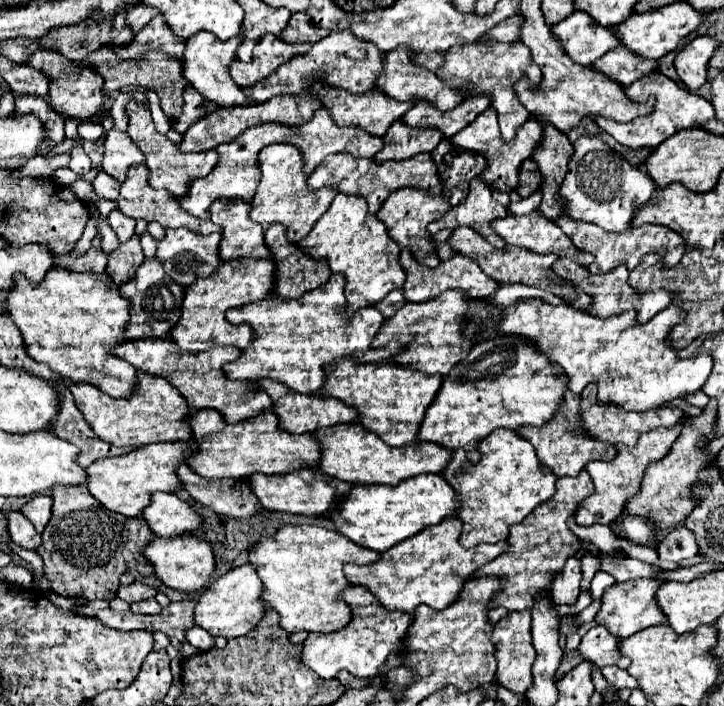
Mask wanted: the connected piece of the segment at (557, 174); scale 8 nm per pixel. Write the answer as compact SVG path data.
M542 123L542 141L538 149L534 149L532 159L538 163L544 177L544 195L538 211L548 219L562 215L562 205L558 205L558 185L566 175L568 159L572 153L574 149L568 137L554 129L554 125Z

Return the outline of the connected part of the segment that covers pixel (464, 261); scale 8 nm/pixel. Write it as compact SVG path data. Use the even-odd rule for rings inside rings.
M406 249L400 251L400 265L406 273L406 283L404 283L404 297L406 301L426 301L430 297L436 297L442 291L448 289L462 289L464 295L468 295L470 299L482 299L490 293L494 293L498 289L498 283L494 279L490 279L486 273L482 273L482 269L478 269L478 265L474 261L470 261L470 257L462 257L460 253L454 255L454 259L440 263L434 269L426 269L426 265L418 265L418 261L414 261L414 257L410 257L410 253L406 253Z

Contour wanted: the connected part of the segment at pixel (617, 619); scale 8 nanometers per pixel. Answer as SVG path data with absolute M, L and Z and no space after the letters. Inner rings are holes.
M632 579L626 583L614 583L612 587L608 587L604 591L602 607L596 613L594 621L598 625L606 627L616 639L626 639L640 629L668 623L664 619L664 613L660 613L658 603L654 601L654 593L658 591L658 585L660 585L660 581L656 581L656 579Z

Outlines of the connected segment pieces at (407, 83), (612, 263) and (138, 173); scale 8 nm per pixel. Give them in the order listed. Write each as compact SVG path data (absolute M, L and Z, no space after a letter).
M392 49L384 55L384 69L376 77L374 89L382 91L384 95L388 95L392 99L406 101L406 103L408 101L426 101L440 111L450 111L462 101L462 97L458 97L458 93L454 93L454 89L446 89L446 85L442 85L442 81L438 81L438 77L434 77L432 71L412 65L410 53L406 53L406 49Z
M566 215L558 217L556 223L572 239L572 243L580 251L588 251L596 257L594 263L588 267L590 273L608 273L618 265L626 265L632 271L638 265L638 261L648 253L660 255L664 267L674 267L674 265L680 263L682 255L686 253L684 251L686 249L684 239L678 237L678 233L672 233L670 229L660 227L660 225L642 225L642 227L630 227L622 233L606 233L604 229L598 229L598 225L590 225L590 223L584 223L584 221L574 221Z
M142 163L138 165L130 165L128 169L128 175L126 175L126 181L122 181L122 187L120 187L120 197L118 197L118 209L132 217L132 219L144 219L144 221L158 221L164 229L178 229L178 227L186 227L194 233L200 233L200 235L210 235L210 233L216 233L220 231L218 225L214 225L212 221L204 221L204 219L198 219L198 217L190 217L190 213L186 213L172 197L170 193L166 191L156 191L156 189L150 189L150 185L146 185L146 167Z

